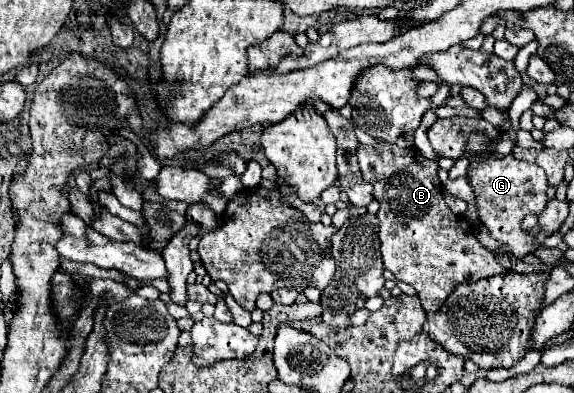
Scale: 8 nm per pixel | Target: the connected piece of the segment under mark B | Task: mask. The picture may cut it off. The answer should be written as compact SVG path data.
M378 140L378 146L364 146L360 144L356 150L362 176L366 182L373 186L373 196L380 202L378 220L380 220L380 232L378 238L382 242L382 262L384 268L394 274L396 280L402 280L416 288L418 298L422 302L422 308L426 314L434 314L444 304L444 298L452 294L454 286L460 286L464 282L478 282L482 278L490 278L496 274L508 272L500 266L494 252L486 250L476 234L470 222L464 216L454 216L454 212L446 206L442 184L438 180L438 162L428 160L422 156L422 152L412 144L408 148L400 148L392 142Z

